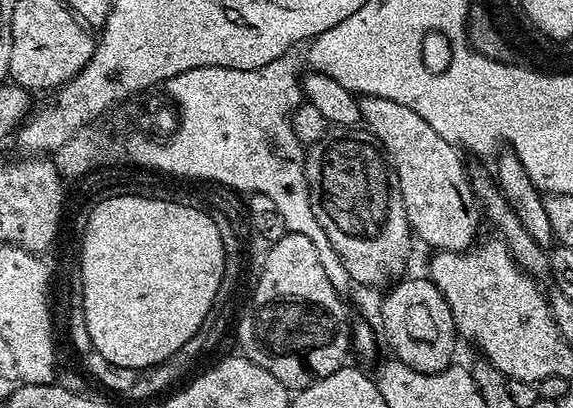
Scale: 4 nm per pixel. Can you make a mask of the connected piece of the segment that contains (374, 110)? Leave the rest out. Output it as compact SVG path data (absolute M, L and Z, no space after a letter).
M371 95L359 98L358 104L365 130L380 144L398 176L411 232L417 238L419 235L434 251L470 250L479 238L480 204L470 188L468 167L466 171L458 156L459 148L444 141L444 137L440 137L420 113L412 113L408 105L396 105L396 101Z

